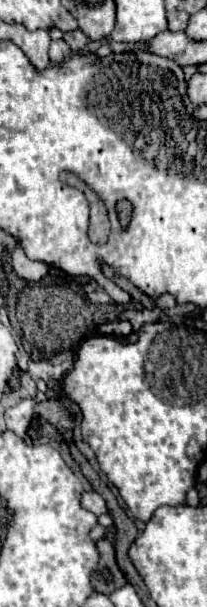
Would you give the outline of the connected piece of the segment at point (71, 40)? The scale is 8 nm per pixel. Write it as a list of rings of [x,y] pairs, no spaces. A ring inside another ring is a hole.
[[[75,29],[75,31],[69,31],[69,33],[65,33],[63,35],[63,39],[71,45],[71,49],[77,53],[77,51],[81,51],[87,43],[89,43],[89,37],[81,31],[81,29]]]

